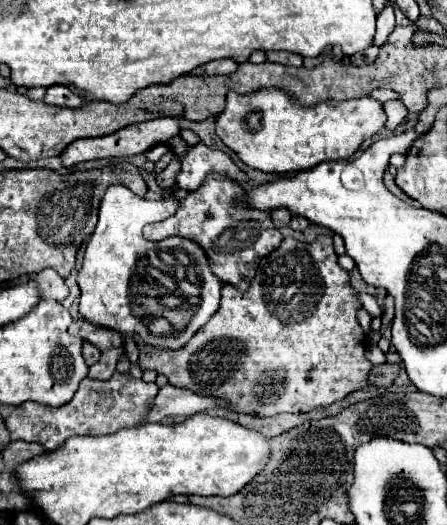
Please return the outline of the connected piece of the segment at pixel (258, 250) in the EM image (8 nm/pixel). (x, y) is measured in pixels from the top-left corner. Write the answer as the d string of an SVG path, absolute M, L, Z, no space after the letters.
M209 174L197 190L193 190L183 200L179 200L179 208L173 216L161 222L147 224L143 236L151 242L165 240L167 236L181 236L197 242L207 254L211 272L223 284L231 284L237 290L245 292L255 276L259 258L279 248L283 236L273 226L269 214L247 208L245 204L235 204L235 200L241 196L243 196L243 188L239 184L231 182L225 176Z

